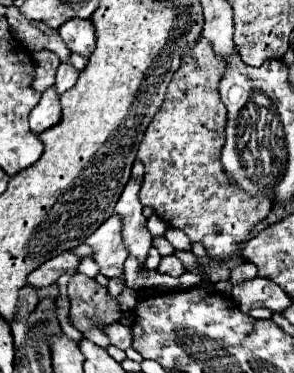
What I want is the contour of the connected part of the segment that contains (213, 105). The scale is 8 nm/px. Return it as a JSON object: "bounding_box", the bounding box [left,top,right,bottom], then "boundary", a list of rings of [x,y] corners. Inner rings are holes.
{"bounding_box":[138,40,272,260],"boundary":[[[200,40],[194,44],[174,72],[166,100],[138,146],[138,160],[146,170],[140,202],[150,206],[166,226],[178,228],[190,242],[202,244],[208,256],[230,260],[240,252],[248,234],[266,220],[272,202],[266,198],[252,198],[234,184],[230,186],[220,166],[226,126],[226,108],[218,96],[222,68],[224,64],[214,56],[208,42]]]}

